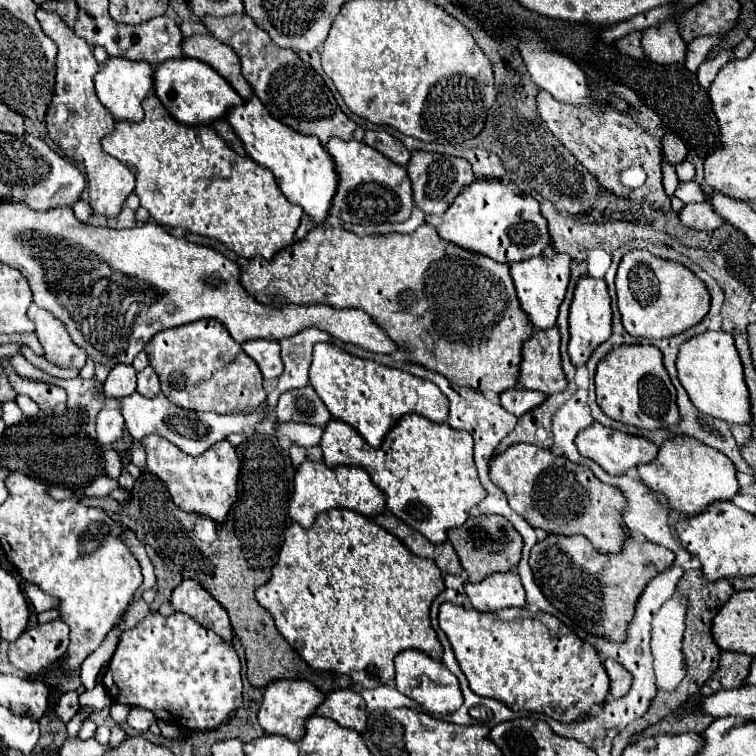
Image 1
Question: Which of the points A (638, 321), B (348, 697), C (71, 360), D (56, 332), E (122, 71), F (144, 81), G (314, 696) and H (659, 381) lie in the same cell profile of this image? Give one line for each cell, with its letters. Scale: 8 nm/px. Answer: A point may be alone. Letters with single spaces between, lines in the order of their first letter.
A
B
C D
E F
G
H

